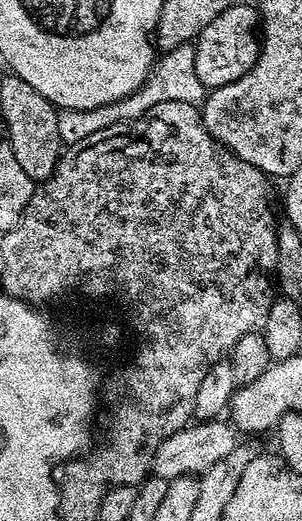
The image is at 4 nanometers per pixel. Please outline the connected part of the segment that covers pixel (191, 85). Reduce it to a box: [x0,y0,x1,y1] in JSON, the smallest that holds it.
[56,43,207,140]

